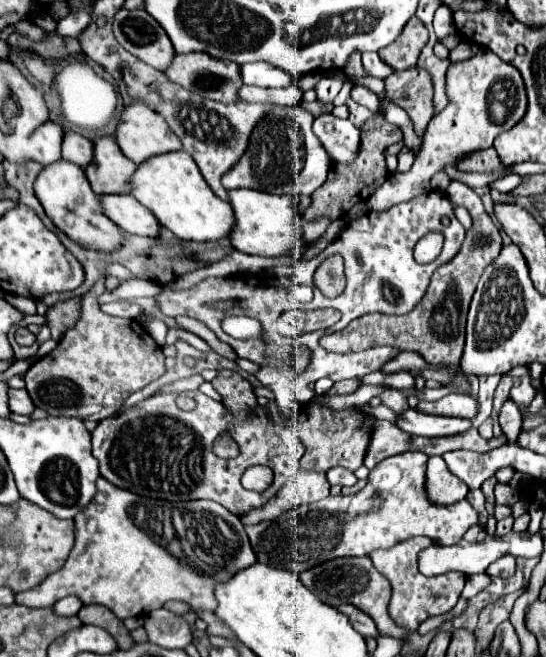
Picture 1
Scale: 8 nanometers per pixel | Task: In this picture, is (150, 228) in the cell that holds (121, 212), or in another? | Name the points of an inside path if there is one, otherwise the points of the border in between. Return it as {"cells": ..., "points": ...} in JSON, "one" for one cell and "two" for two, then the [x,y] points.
{"cells":"one","points":[[134,222]]}

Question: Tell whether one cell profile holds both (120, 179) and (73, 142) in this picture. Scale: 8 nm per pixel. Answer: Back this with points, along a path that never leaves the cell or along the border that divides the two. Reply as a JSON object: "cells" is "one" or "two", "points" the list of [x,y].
{"cells":"two","points":[[85,170],[89,166],[92,166],[92,163],[95,163],[95,151],[93,141]]}

